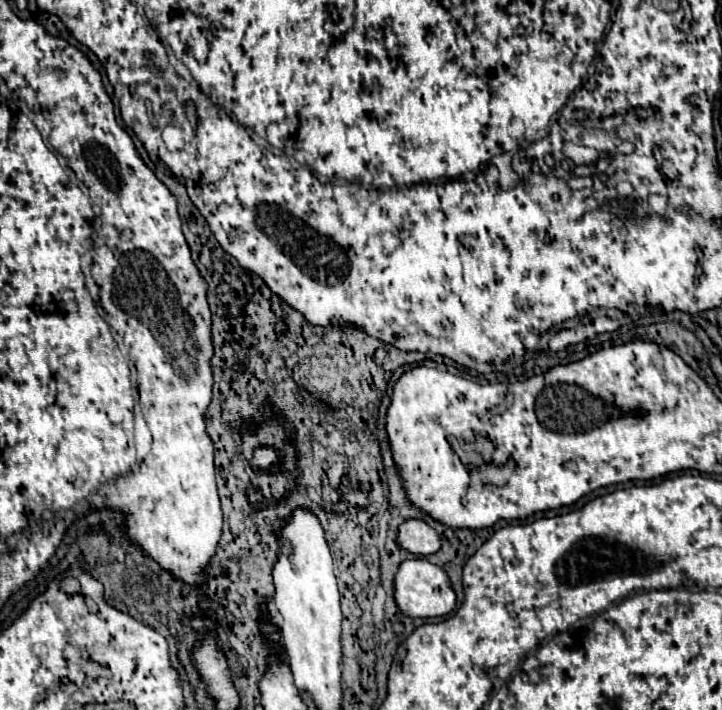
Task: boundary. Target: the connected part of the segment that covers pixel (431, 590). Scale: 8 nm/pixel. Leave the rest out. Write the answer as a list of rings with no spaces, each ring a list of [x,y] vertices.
[[[412,558],[404,560],[398,566],[398,572],[394,576],[394,600],[402,614],[412,618],[436,618],[446,616],[456,606],[456,594],[450,588],[450,580],[444,574],[442,568],[430,564],[424,558]]]

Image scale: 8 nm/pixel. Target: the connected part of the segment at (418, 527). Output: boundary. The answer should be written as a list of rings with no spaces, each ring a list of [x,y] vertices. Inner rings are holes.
[[[406,520],[398,528],[398,546],[416,556],[428,556],[438,552],[440,536],[422,520]]]

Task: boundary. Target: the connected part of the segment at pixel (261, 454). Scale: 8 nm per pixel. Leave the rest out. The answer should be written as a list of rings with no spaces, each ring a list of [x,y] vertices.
[[[258,448],[258,450],[254,452],[254,460],[252,460],[252,464],[254,464],[256,468],[270,470],[270,472],[272,472],[272,466],[278,464],[278,462],[280,462],[280,454],[278,454],[278,450],[274,450],[274,448]]]

